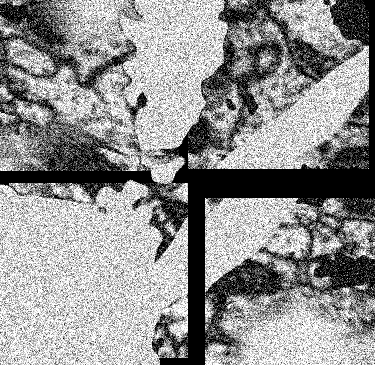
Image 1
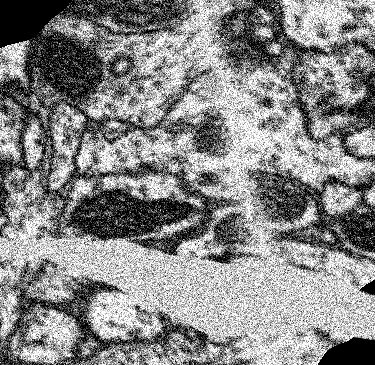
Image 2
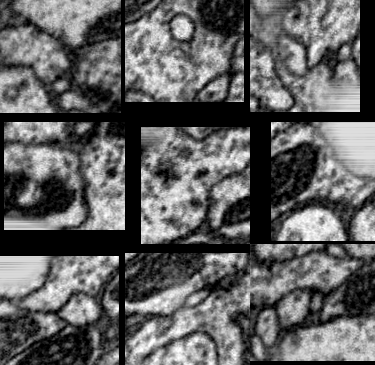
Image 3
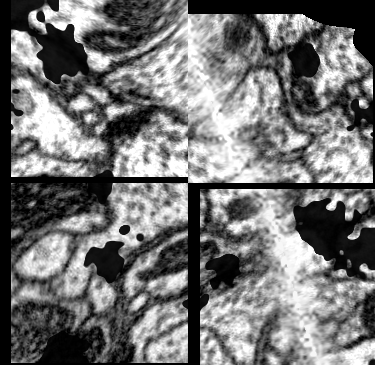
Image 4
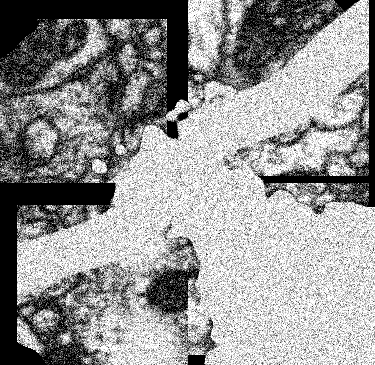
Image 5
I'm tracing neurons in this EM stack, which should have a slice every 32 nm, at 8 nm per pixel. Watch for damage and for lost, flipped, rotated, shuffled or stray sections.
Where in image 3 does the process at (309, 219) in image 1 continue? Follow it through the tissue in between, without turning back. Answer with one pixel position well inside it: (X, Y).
(215, 91)

